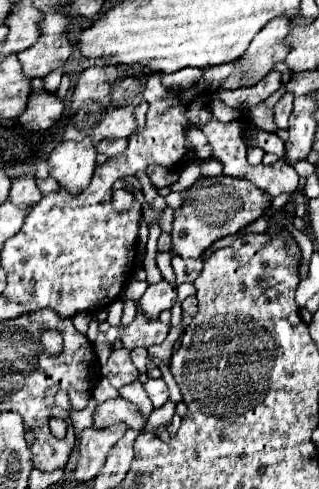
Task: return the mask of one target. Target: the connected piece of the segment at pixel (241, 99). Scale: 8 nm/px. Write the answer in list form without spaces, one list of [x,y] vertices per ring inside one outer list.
[[[271,72],[263,82],[259,82],[253,88],[237,88],[237,90],[227,90],[227,92],[217,92],[219,98],[229,106],[229,108],[251,108],[257,106],[259,102],[267,100],[273,92],[277,92],[281,86],[281,74]]]

